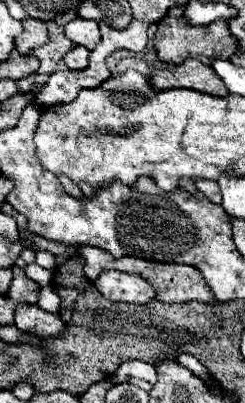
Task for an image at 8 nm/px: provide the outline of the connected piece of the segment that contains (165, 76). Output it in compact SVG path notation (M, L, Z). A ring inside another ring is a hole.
M185 60L183 64L167 66L165 70L153 66L153 74L149 78L153 90L169 90L169 88L189 88L211 96L227 96L227 88L221 78L199 60Z

